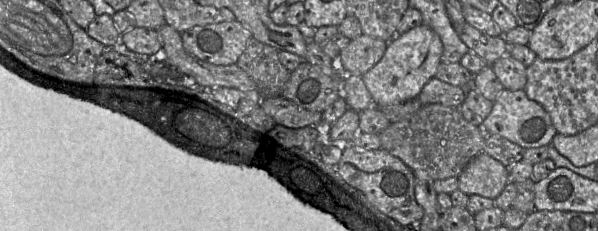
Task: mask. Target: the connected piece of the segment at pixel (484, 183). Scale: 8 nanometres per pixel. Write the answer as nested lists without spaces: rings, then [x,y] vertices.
[[[488,154],[475,156],[458,176],[459,186],[467,195],[480,195],[494,200],[509,182],[509,170]]]

